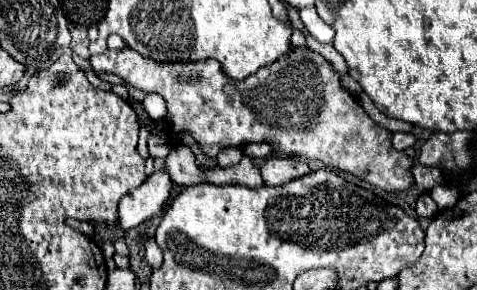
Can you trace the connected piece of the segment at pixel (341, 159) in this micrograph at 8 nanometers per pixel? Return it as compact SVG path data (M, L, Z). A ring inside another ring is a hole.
M125 48L121 52L107 50L103 54L93 56L93 70L113 72L131 86L147 94L151 92L159 94L167 104L165 122L171 126L173 138L181 138L183 132L189 132L207 158L215 158L219 150L227 146L237 148L241 144L265 140L273 146L273 150L279 150L283 154L297 154L303 160L319 160L327 168L349 172L385 192L403 192L415 182L411 174L413 158L409 158L405 152L397 152L391 146L391 132L377 126L363 112L357 98L351 96L347 90L343 90L339 82L341 76L331 68L331 64L309 48L291 50L287 58L271 66L265 66L251 78L245 78L243 82L231 82L231 78L227 78L223 70L219 70L217 62L189 62L189 64L151 62L141 54L135 54L135 50L131 48Z

